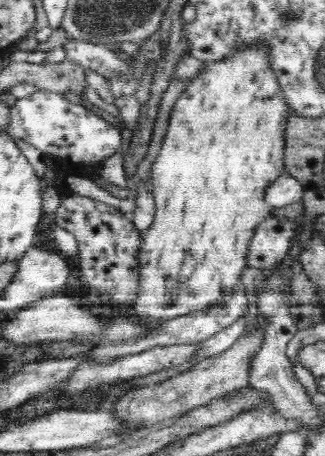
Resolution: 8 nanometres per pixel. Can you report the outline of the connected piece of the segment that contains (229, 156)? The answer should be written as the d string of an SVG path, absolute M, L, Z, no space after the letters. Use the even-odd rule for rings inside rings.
M240 48L235 55L227 58L227 61L209 62L206 69L199 76L193 77L188 84L186 92L171 109L169 125L164 140L159 150L159 155L152 165L150 175L152 183L153 197L156 203L156 212L153 223L144 231L140 231L140 243L138 253L138 288L135 291L135 301L133 301L133 317L142 323L142 325L155 326L175 319L189 315L193 311L211 310L211 306L221 306L225 297L231 297L235 293L237 283L241 282L243 271L247 269L247 255L250 255L251 239L255 234L255 229L266 220L273 207L267 204L265 195L267 187L270 187L280 175L286 173L286 164L284 163L284 152L286 143L284 140L284 125L286 119L294 114L294 111L286 105L283 92L280 91L279 82L274 77L274 71L269 66L269 55L267 48ZM187 255L192 255L195 259L195 267L189 277L181 279L181 267Z

